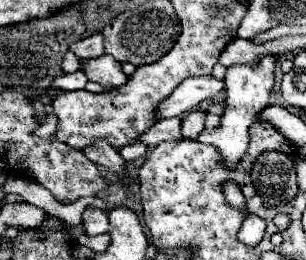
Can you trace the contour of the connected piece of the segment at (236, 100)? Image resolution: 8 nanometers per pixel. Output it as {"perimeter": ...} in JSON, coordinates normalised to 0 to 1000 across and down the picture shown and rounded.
{"perimeter":[[[856,212],[817,242],[778,242],[745,258],[732,319],[739,319],[739,419],[725,442],[725,473],[699,504],[660,504],[647,542],[686,550],[719,573],[725,612],[745,642],[765,642],[810,565],[810,488],[830,473],[830,442],[850,435],[863,412],[882,404],[882,350],[895,335],[895,265],[902,265],[902,212]]]}

